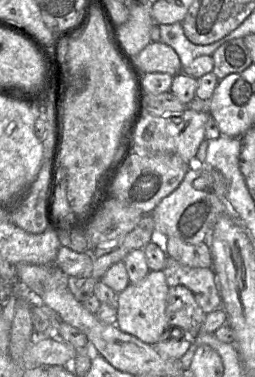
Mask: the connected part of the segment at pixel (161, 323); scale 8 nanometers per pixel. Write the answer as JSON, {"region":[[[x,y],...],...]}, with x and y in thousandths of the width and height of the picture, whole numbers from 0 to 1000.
{"region":[[[588,716],[553,748],[510,751],[478,775],[459,780],[459,867],[561,910],[608,915],[635,886],[663,873],[647,833],[663,764],[635,719]]]}

